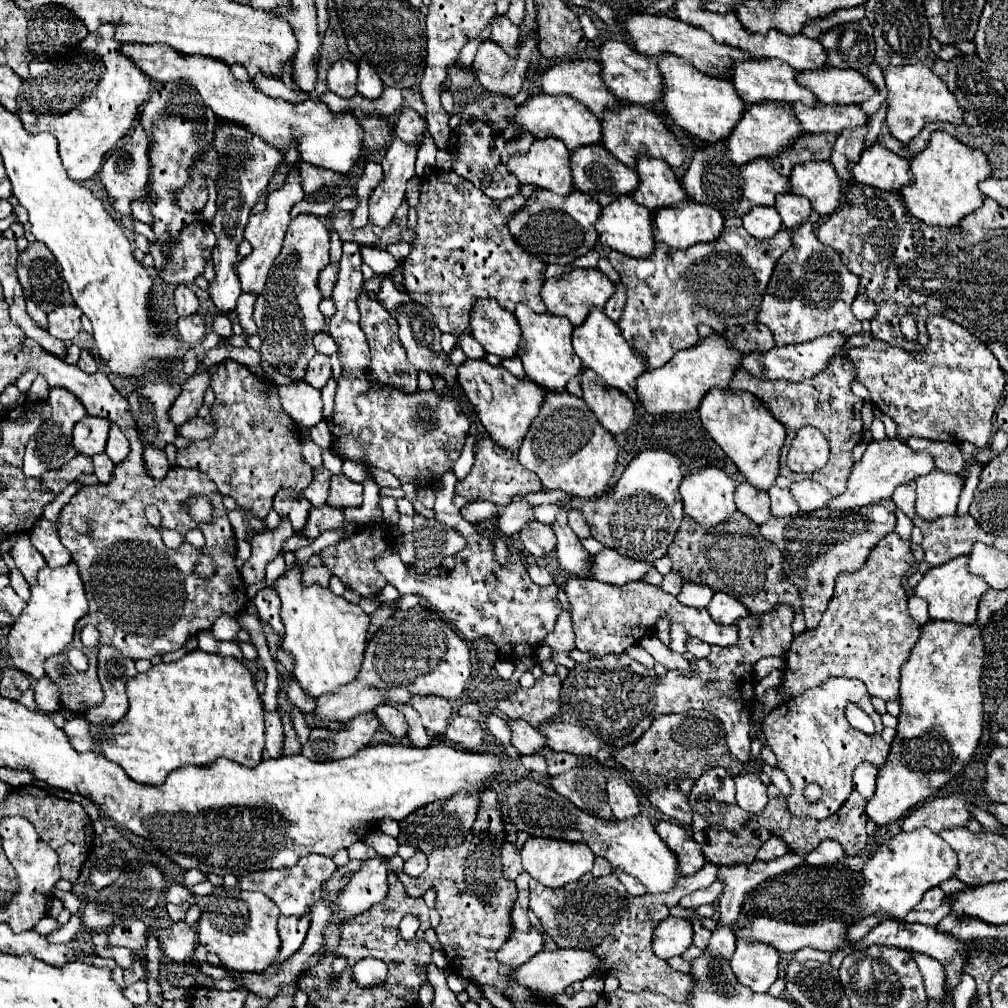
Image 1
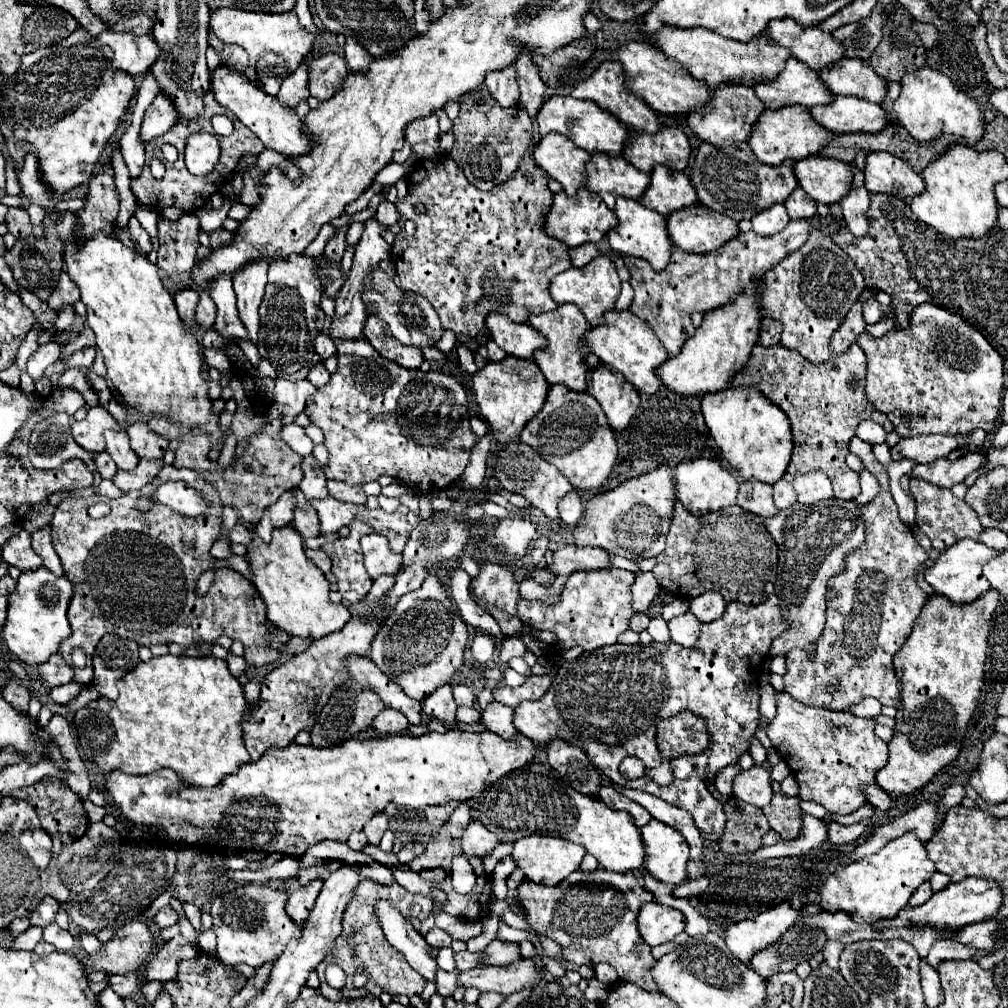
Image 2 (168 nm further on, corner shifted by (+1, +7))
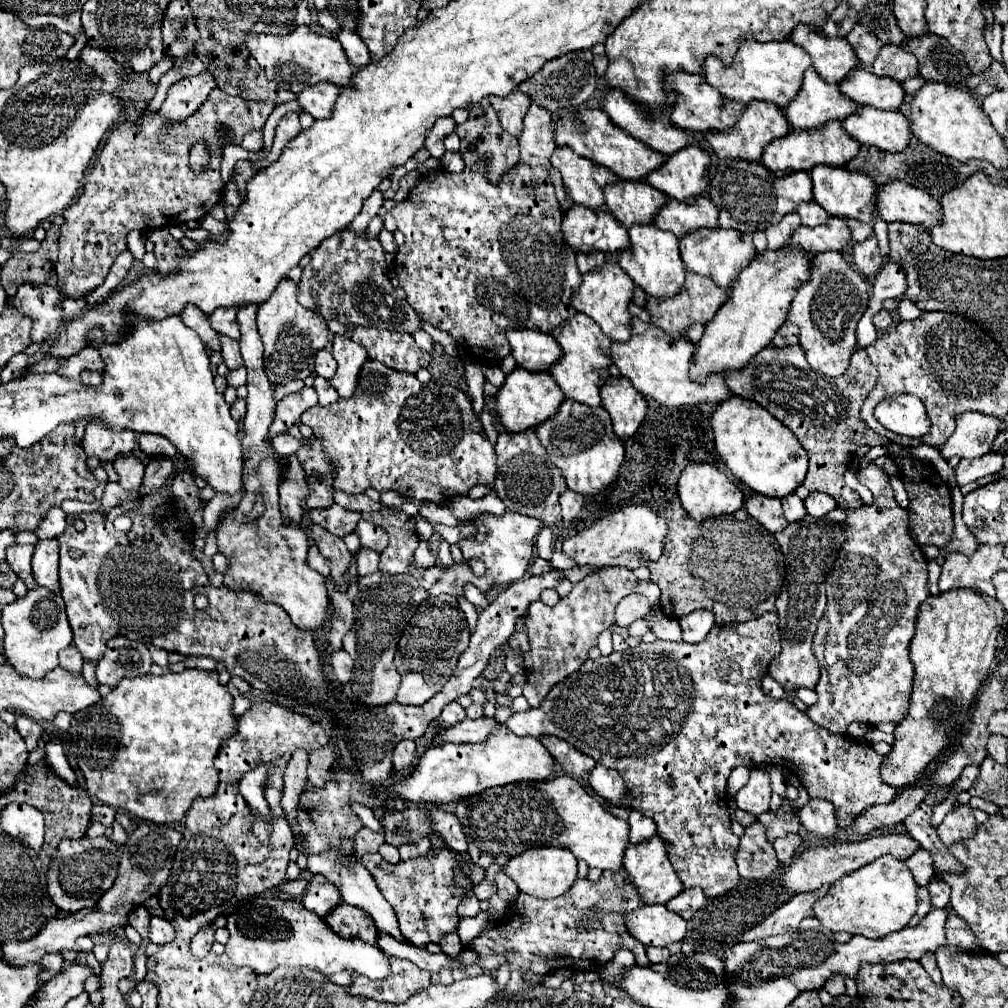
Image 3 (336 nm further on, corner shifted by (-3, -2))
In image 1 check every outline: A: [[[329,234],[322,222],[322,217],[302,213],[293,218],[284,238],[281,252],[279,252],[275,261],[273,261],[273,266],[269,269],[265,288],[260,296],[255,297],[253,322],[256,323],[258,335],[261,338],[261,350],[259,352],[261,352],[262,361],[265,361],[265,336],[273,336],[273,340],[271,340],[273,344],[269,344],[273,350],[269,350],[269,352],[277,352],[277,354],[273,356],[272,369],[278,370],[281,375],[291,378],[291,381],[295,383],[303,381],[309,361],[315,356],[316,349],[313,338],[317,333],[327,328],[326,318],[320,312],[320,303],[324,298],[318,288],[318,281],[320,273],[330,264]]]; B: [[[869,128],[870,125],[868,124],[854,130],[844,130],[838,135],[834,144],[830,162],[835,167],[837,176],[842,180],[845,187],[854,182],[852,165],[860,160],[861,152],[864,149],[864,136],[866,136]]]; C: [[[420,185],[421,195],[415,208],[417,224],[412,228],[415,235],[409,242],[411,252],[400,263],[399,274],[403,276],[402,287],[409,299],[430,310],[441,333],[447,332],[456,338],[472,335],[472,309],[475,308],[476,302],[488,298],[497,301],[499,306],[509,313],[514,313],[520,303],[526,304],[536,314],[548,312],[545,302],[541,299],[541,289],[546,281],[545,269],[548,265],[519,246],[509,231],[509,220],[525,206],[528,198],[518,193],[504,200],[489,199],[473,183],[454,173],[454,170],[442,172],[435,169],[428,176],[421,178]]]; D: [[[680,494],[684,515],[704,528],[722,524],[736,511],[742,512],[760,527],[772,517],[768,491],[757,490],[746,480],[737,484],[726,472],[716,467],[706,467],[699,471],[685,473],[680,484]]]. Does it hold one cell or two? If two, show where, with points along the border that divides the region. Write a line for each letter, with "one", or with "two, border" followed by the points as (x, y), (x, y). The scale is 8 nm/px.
A: one
B: one
C: one
D: two, border (737, 484), (733, 492), (733, 500), (737, 510)

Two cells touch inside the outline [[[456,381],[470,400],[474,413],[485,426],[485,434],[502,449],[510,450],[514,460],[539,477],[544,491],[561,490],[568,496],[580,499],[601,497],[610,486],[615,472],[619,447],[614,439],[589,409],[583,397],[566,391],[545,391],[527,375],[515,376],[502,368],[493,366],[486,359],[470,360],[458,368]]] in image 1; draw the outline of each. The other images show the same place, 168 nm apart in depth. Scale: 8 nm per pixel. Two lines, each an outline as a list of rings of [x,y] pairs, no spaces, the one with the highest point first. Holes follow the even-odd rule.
[[[486,359],[470,360],[458,368],[456,381],[470,400],[474,413],[485,426],[485,434],[502,449],[510,450],[517,460],[519,449],[531,422],[537,417],[543,405],[546,391],[527,375],[515,376],[502,368],[493,366]]]
[[[546,391],[543,405],[519,449],[519,463],[539,477],[544,491],[561,490],[580,499],[601,497],[610,486],[619,447],[589,409],[583,397],[566,391]]]

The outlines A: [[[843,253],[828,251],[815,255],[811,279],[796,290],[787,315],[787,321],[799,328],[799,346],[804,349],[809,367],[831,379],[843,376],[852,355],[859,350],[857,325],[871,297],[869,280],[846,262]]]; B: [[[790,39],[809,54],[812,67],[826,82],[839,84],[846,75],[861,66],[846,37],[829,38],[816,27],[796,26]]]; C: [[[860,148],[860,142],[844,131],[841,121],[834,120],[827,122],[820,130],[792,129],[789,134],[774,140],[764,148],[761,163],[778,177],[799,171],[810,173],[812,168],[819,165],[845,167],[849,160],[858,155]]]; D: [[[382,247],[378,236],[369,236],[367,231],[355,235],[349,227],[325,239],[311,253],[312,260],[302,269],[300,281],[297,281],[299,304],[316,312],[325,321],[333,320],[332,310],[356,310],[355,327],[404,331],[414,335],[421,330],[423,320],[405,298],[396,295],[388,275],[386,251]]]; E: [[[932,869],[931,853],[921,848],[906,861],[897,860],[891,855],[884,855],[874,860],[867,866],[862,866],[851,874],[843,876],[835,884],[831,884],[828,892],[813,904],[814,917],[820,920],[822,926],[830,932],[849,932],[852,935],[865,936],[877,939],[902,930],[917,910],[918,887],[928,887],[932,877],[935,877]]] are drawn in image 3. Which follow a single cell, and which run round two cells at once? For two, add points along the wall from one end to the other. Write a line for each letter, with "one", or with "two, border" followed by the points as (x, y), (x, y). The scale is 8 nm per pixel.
A: one
B: one
C: one
D: one
E: two, border (905, 861), (904, 863), (911, 873), (912, 879), (919, 886)

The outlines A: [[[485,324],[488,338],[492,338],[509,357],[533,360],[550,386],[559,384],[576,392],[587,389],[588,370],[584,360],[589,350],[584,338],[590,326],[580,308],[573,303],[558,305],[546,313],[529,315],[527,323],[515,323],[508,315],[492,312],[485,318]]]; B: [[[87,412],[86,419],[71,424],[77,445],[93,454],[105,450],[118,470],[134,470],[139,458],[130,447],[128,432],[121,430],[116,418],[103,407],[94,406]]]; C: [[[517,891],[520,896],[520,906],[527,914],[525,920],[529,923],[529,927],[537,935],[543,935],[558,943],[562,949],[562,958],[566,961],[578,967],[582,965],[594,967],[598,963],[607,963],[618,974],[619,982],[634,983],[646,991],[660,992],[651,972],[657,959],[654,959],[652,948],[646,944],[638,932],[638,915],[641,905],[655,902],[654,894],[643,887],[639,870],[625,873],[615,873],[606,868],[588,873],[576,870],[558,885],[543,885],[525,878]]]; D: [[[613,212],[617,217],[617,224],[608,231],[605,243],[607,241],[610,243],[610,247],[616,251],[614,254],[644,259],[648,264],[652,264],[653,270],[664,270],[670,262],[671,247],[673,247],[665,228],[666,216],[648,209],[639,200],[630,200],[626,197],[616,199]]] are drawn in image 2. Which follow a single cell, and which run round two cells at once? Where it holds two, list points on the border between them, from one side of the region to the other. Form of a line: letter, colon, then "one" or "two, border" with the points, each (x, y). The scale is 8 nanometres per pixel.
A: two, border (526, 324), (531, 326), (546, 342), (532, 353), (533, 359)
B: two, border (120, 430), (108, 429), (103, 434), (105, 449)
C: one
D: one

